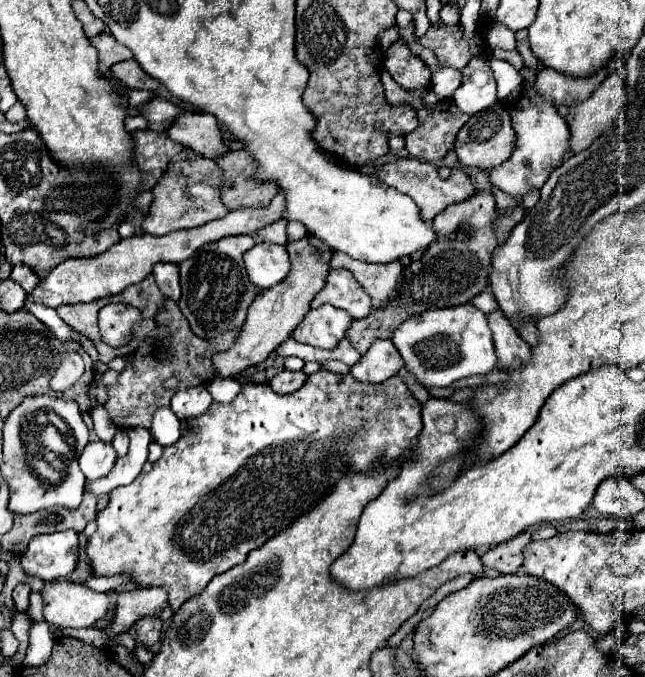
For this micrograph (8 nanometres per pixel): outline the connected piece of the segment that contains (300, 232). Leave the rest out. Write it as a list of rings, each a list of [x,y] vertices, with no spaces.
[[[290,221],[290,223],[288,223],[288,229],[286,229],[286,235],[288,235],[288,241],[298,241],[298,239],[306,237],[308,231],[306,231],[306,227],[304,227],[302,223]]]

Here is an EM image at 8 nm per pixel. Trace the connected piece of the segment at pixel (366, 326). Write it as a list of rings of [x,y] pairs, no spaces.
[[[478,191],[474,197],[446,207],[432,221],[432,229],[436,231],[436,241],[424,251],[422,259],[410,261],[408,267],[402,269],[400,283],[396,285],[396,293],[386,303],[386,309],[372,309],[362,319],[354,319],[346,331],[346,339],[358,349],[362,355],[374,339],[392,339],[392,333],[398,325],[408,321],[412,315],[420,315],[426,309],[438,307],[454,307],[472,301],[480,291],[488,285],[488,273],[492,265],[492,253],[498,243],[492,231],[492,221],[496,215],[496,201],[490,191]]]

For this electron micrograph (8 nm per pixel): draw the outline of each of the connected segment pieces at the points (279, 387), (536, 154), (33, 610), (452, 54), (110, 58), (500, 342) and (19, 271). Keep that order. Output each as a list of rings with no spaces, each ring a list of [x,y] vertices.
[[[284,369],[282,373],[278,373],[278,375],[274,375],[270,379],[270,387],[280,395],[288,395],[292,391],[298,391],[306,383],[306,379],[308,377],[304,375],[304,371],[288,371],[288,369]]]
[[[538,61],[538,69],[528,69],[528,67],[520,69],[520,75],[524,77],[524,87],[522,87],[520,99],[516,101],[516,105],[510,111],[512,127],[516,129],[516,137],[518,137],[516,149],[508,161],[504,161],[502,165],[498,165],[496,169],[490,171],[492,185],[500,187],[504,193],[508,193],[512,197],[526,195],[530,189],[540,189],[544,185],[544,181],[548,179],[552,167],[558,161],[562,161],[562,157],[568,149],[570,131],[568,131],[566,121],[558,115],[556,107],[534,89],[536,75],[544,67],[546,65],[542,61]]]
[[[31,592],[29,601],[28,616],[34,621],[43,621],[43,599],[40,593]]]
[[[480,19],[478,31],[476,31],[476,47],[464,37],[464,27],[462,25],[430,25],[428,33],[424,37],[415,37],[422,46],[434,51],[436,59],[444,67],[454,67],[454,69],[464,69],[474,55],[484,55],[488,53],[484,35],[488,31],[490,23]]]
[[[108,31],[92,37],[90,43],[98,49],[98,71],[100,71],[100,75],[106,75],[106,71],[108,71],[114,63],[132,59],[132,53],[130,53],[124,45],[116,43],[116,39],[114,39]]]
[[[500,309],[486,315],[488,327],[494,333],[494,349],[498,357],[500,369],[514,369],[528,361],[530,357],[530,345],[518,335],[518,331],[510,325],[510,321],[504,317]]]
[[[14,265],[10,277],[12,277],[18,285],[22,285],[26,293],[30,293],[30,291],[34,289],[34,285],[40,281],[38,275],[36,275],[28,265]]]

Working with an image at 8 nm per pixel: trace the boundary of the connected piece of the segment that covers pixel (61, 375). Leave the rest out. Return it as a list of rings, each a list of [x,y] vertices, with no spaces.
[[[75,352],[68,353],[51,379],[50,387],[55,392],[63,392],[65,389],[72,387],[84,371],[85,365],[82,357]]]

